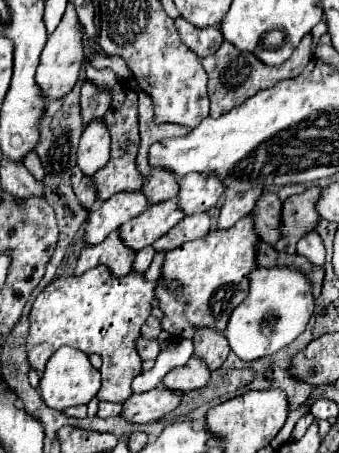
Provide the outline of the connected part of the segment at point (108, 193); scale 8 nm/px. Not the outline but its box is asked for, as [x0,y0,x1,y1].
[87,64,141,200]

